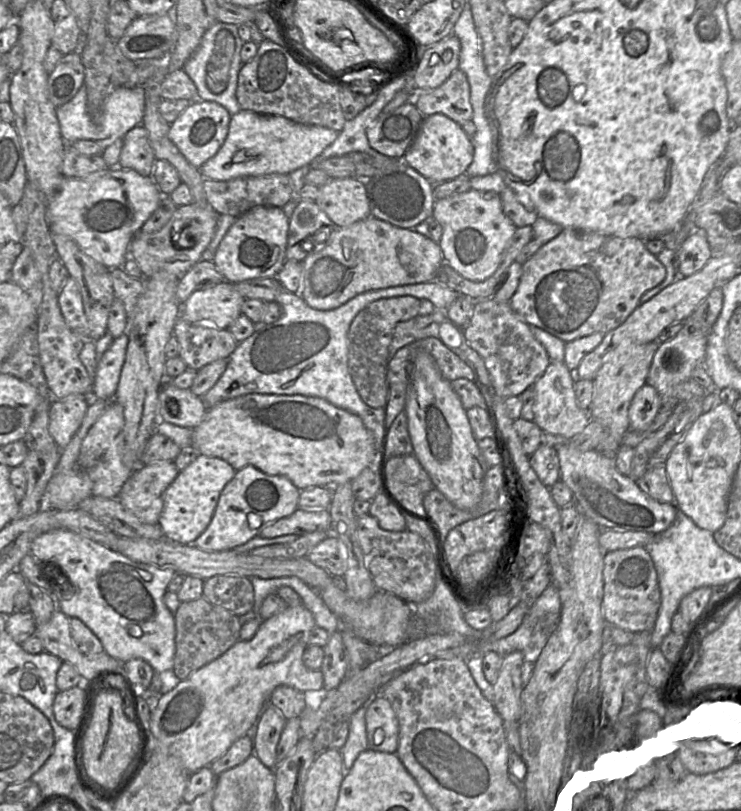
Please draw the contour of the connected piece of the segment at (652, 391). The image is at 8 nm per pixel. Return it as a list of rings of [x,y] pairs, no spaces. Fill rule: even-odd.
[[[644,384],[634,395],[628,409],[630,429],[646,430],[661,409],[661,399],[655,388]]]

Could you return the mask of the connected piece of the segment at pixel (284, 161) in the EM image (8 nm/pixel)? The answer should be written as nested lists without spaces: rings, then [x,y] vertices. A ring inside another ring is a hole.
[[[241,110],[231,116],[227,137],[217,153],[198,169],[203,178],[214,181],[269,174],[288,175],[310,164],[338,135],[335,130],[300,124],[280,115]]]

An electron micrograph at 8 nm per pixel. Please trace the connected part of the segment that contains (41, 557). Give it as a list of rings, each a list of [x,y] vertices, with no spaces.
[[[55,529],[39,535],[32,542],[31,554],[41,563],[42,570],[45,576],[47,576],[47,574],[44,572],[44,569],[47,566],[48,568],[51,568],[51,571],[62,572],[70,580],[71,589],[68,594],[64,594],[62,593],[62,588],[60,592],[59,589],[54,586],[52,579],[49,578],[52,583],[52,595],[57,603],[57,608],[69,618],[80,619],[100,640],[104,651],[109,656],[122,663],[126,663],[131,659],[139,658],[147,662],[159,675],[168,675],[172,673],[175,655],[175,619],[174,615],[167,609],[164,603],[164,596],[167,592],[168,584],[173,579],[173,577],[177,575],[175,570],[171,568],[159,568],[155,565],[133,561],[119,552],[114,552],[99,543],[96,543],[88,538],[85,538],[81,535],[65,529]]]

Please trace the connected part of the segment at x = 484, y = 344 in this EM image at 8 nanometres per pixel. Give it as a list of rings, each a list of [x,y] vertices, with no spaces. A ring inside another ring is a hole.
[[[493,298],[474,301],[473,314],[467,326],[463,328],[463,334],[469,346],[483,359],[494,391],[501,398],[519,396],[527,388],[533,387],[551,363],[545,348],[532,334],[529,324],[514,313],[508,302],[497,302]]]

